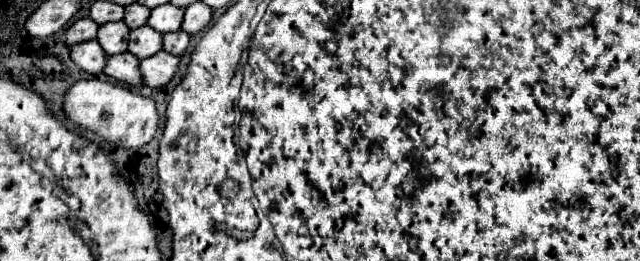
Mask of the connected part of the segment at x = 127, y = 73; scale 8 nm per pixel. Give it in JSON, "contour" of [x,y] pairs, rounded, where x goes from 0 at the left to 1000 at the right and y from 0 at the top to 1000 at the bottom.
{"contour":[[[189,203],[189,211],[167,211],[167,249],[161,264],[164,287],[202,318],[202,326],[217,326],[217,226],[205,203]]]}

